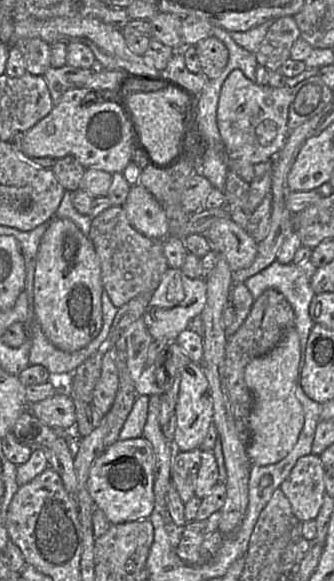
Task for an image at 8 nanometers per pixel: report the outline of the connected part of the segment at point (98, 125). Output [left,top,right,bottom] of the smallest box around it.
[19,87,137,173]

